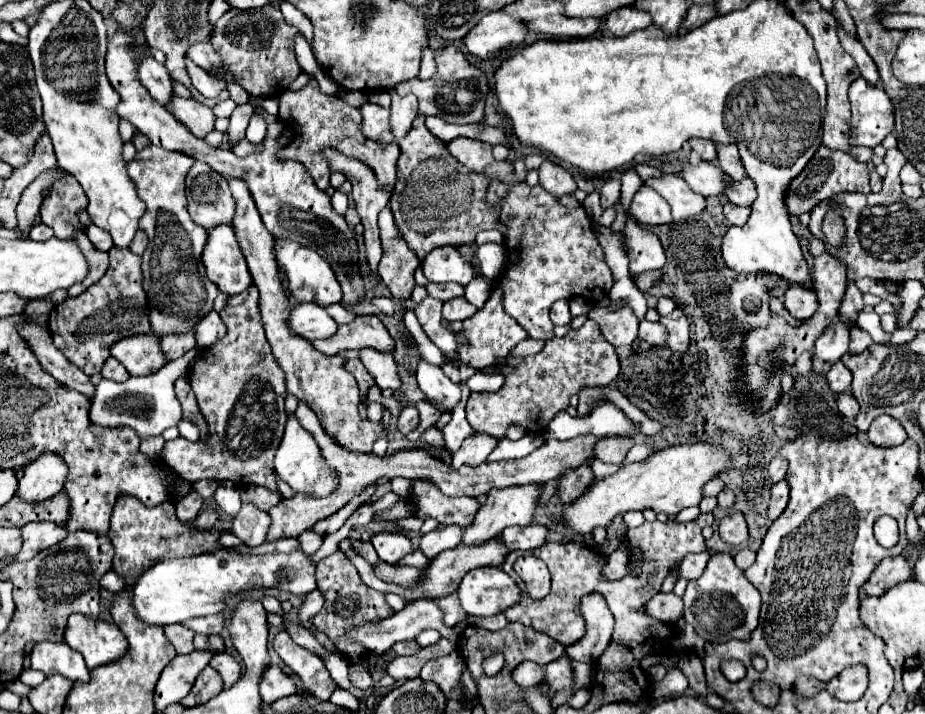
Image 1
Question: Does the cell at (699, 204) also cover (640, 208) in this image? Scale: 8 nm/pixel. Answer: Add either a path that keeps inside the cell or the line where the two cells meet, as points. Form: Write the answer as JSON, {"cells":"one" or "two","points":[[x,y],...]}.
{"cells":"two","points":[[644,185],[650,186],[651,188],[653,188],[653,190],[656,190],[667,201],[667,204],[669,204],[671,209],[672,221]]}

